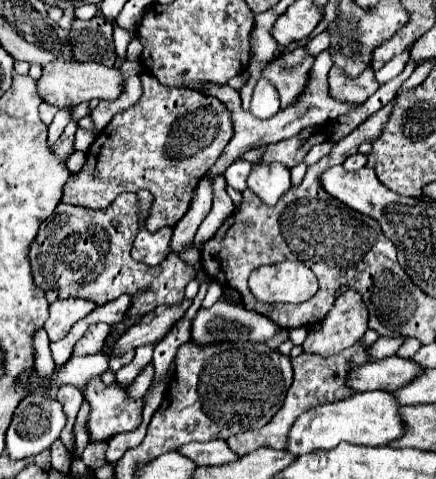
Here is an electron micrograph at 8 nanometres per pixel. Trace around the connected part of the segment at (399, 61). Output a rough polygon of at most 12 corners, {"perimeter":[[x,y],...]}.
{"perimeter":[[409,46],[375,72],[379,84],[389,82],[409,62]]}

